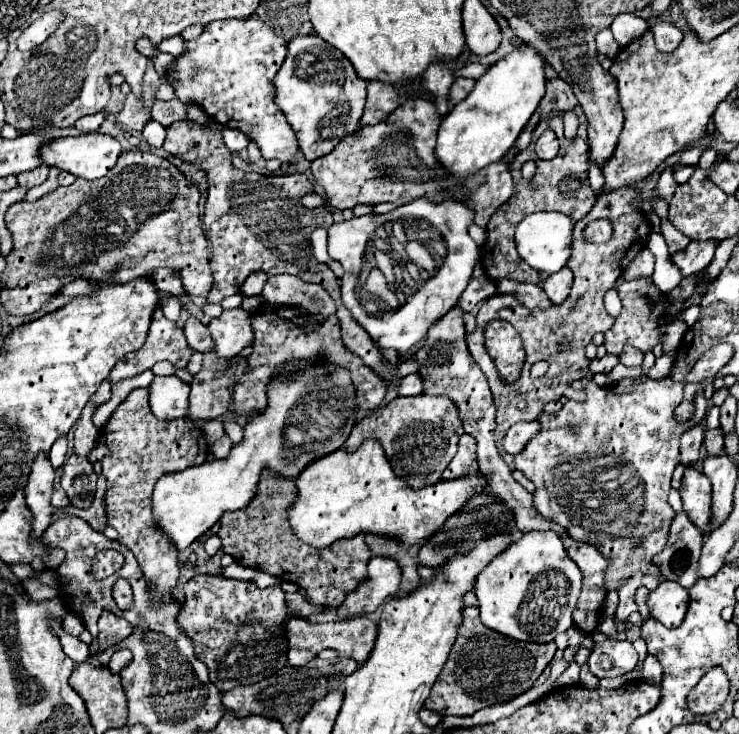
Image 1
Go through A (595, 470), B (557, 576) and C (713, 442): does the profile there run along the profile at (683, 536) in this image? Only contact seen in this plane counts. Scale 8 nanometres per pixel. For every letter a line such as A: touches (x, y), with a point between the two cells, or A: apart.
A: touches (663, 548)
B: apart
C: apart

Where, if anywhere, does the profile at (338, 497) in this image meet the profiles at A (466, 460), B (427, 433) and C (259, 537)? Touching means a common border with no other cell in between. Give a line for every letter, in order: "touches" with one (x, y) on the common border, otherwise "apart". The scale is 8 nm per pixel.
A: touches (460, 477)
B: touches (396, 474)
C: touches (302, 540)

